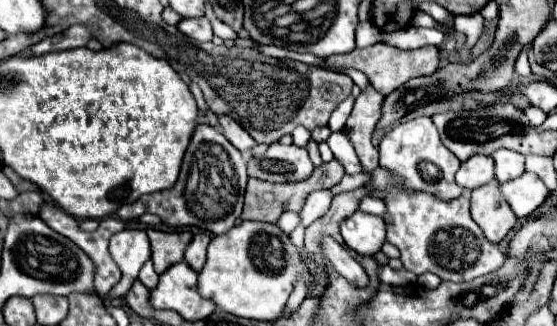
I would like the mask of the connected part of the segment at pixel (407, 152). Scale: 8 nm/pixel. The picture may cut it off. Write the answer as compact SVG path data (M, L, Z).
M428 116L414 118L410 122L392 128L378 148L380 148L380 166L398 174L408 188L426 190L444 200L452 200L464 194L464 190L454 182L454 174L460 168L460 160L448 148L442 146L438 130Z

